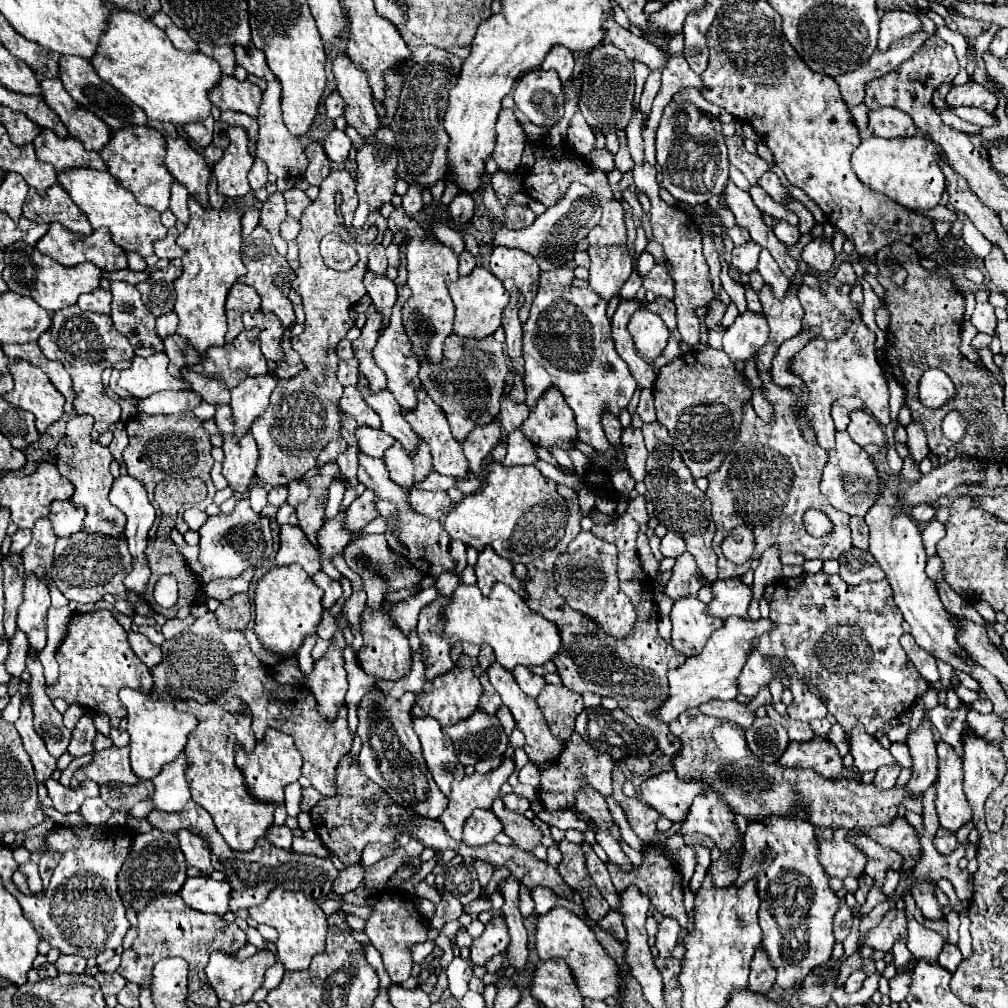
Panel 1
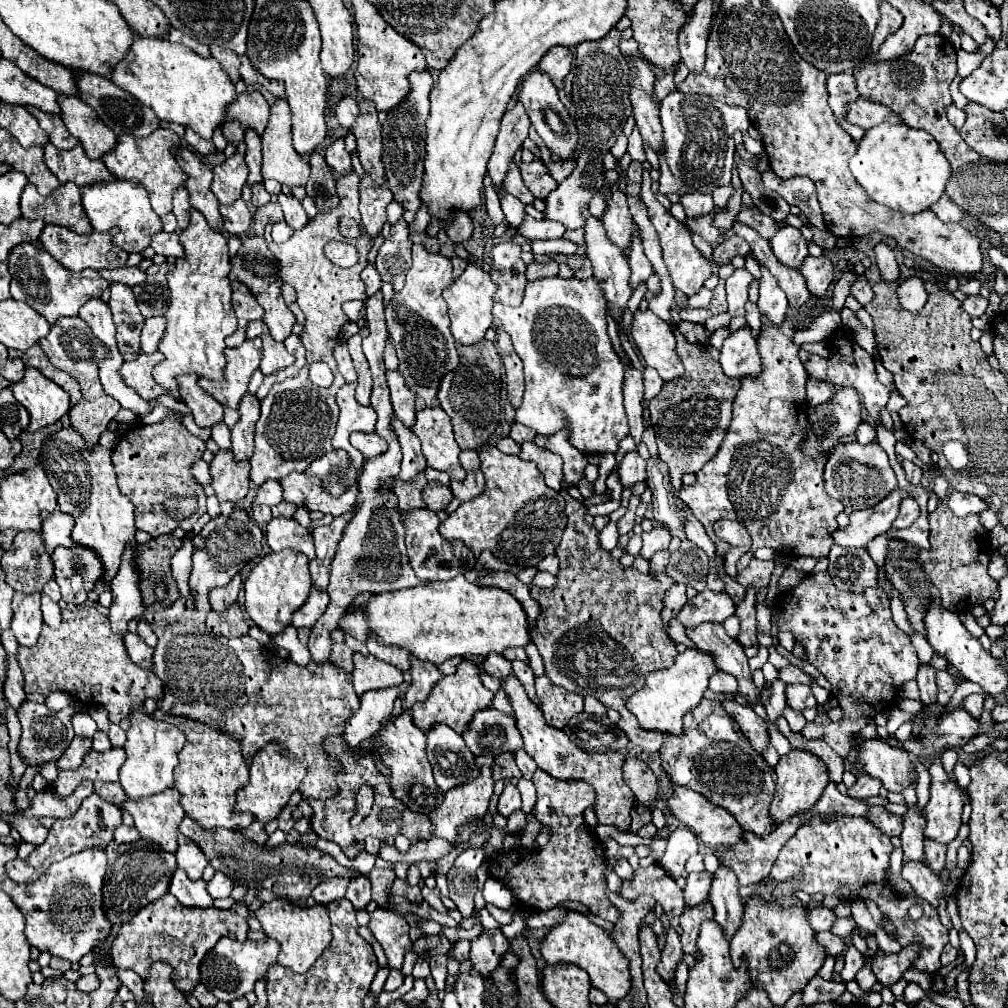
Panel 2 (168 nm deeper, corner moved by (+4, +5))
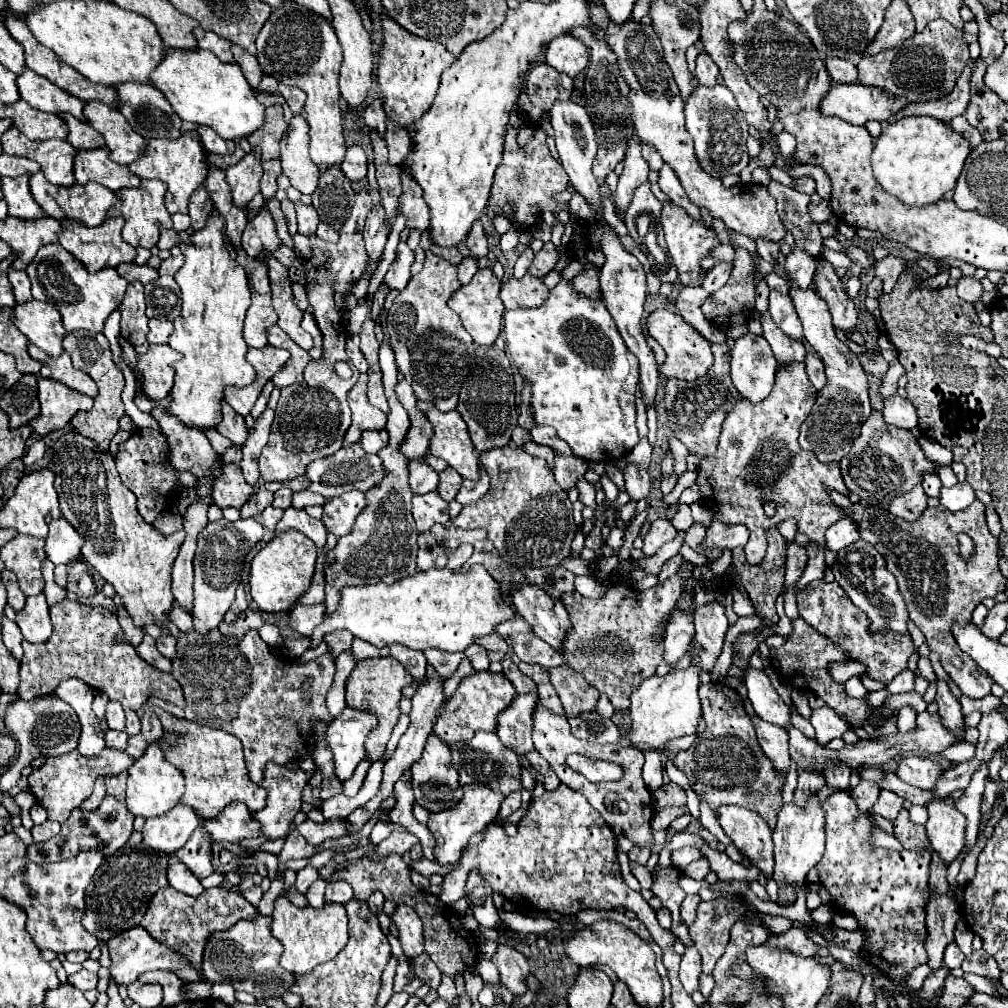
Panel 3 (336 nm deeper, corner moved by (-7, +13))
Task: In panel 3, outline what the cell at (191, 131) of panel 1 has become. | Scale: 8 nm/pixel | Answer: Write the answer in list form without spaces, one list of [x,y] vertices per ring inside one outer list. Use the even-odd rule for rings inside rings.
[[[200,125],[198,127],[198,135],[202,139],[202,145],[206,147],[206,151],[216,153],[216,155],[228,155],[232,153],[232,143],[230,141],[222,141],[222,137],[218,137],[218,133],[214,133],[214,129]]]

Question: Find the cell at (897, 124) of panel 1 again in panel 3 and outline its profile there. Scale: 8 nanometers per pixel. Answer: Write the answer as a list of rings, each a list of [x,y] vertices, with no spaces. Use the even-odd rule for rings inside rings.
[[[860,83],[832,87],[820,105],[824,115],[840,117],[850,125],[864,125],[870,119],[888,121],[904,107],[904,99]]]

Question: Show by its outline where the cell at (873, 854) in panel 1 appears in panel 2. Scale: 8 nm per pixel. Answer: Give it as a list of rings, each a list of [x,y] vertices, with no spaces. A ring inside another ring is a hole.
[[[911,861],[903,865],[903,879],[911,883],[917,897],[929,901],[933,909],[939,907],[939,895],[945,889],[945,883],[941,881],[941,877],[935,877],[923,863]]]

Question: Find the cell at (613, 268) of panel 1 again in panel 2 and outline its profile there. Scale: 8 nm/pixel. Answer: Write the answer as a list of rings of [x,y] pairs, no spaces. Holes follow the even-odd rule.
[[[621,189],[611,191],[611,197],[607,201],[607,209],[603,213],[603,227],[607,231],[607,237],[621,249],[625,251],[627,245],[631,243],[631,229],[633,229],[633,219],[627,207],[627,197]]]

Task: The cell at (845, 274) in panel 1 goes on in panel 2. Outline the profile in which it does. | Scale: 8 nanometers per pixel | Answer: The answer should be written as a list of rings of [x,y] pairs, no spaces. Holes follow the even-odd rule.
[[[859,277],[853,285],[851,285],[851,295],[857,297],[857,301],[865,307],[871,299],[873,299],[873,291],[871,291],[871,285],[865,277]]]

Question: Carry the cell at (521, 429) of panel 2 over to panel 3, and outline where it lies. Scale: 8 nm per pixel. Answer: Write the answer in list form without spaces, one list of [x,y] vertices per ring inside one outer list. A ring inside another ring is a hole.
[[[534,425],[534,429],[530,431],[530,435],[532,435],[532,441],[534,441],[534,443],[548,445],[548,447],[556,449],[556,451],[562,453],[562,455],[570,455],[570,447],[554,433],[554,429],[542,427],[542,425]]]

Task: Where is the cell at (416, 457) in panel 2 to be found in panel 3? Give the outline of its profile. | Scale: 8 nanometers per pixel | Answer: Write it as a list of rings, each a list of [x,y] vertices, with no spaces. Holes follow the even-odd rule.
[[[420,457],[418,461],[408,463],[410,471],[410,487],[414,493],[428,493],[438,487],[438,473],[426,465],[426,459]]]

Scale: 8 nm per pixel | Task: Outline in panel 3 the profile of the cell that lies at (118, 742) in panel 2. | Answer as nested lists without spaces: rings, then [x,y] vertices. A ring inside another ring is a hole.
[[[126,709],[126,733],[130,737],[140,733],[140,719],[138,719],[138,715],[132,709]]]

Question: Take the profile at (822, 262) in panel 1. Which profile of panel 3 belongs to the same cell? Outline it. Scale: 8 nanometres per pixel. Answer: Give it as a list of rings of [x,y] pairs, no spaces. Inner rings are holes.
[[[822,259],[818,263],[820,267],[814,273],[814,285],[818,295],[828,303],[828,309],[832,313],[832,323],[836,329],[852,329],[858,321],[856,307],[848,293],[844,291],[842,279],[836,275],[836,267]]]

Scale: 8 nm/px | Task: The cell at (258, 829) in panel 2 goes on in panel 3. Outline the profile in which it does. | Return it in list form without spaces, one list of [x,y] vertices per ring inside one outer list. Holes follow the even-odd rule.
[[[234,803],[226,807],[216,819],[204,821],[208,833],[212,833],[214,841],[232,841],[238,843],[242,839],[260,837],[260,825],[254,821],[252,813],[244,803]]]

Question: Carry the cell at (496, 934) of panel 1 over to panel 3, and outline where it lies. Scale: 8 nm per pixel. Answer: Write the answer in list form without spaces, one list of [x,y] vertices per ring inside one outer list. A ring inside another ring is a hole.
[[[500,943],[492,955],[492,963],[500,971],[500,983],[512,991],[512,995],[524,995],[528,991],[524,979],[530,973],[530,967],[518,949],[514,949],[510,943]]]

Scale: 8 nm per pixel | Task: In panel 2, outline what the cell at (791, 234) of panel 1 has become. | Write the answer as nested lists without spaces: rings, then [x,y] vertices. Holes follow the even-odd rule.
[[[785,227],[777,231],[777,235],[771,239],[771,249],[775,257],[785,265],[799,269],[807,257],[807,243],[795,227]]]

